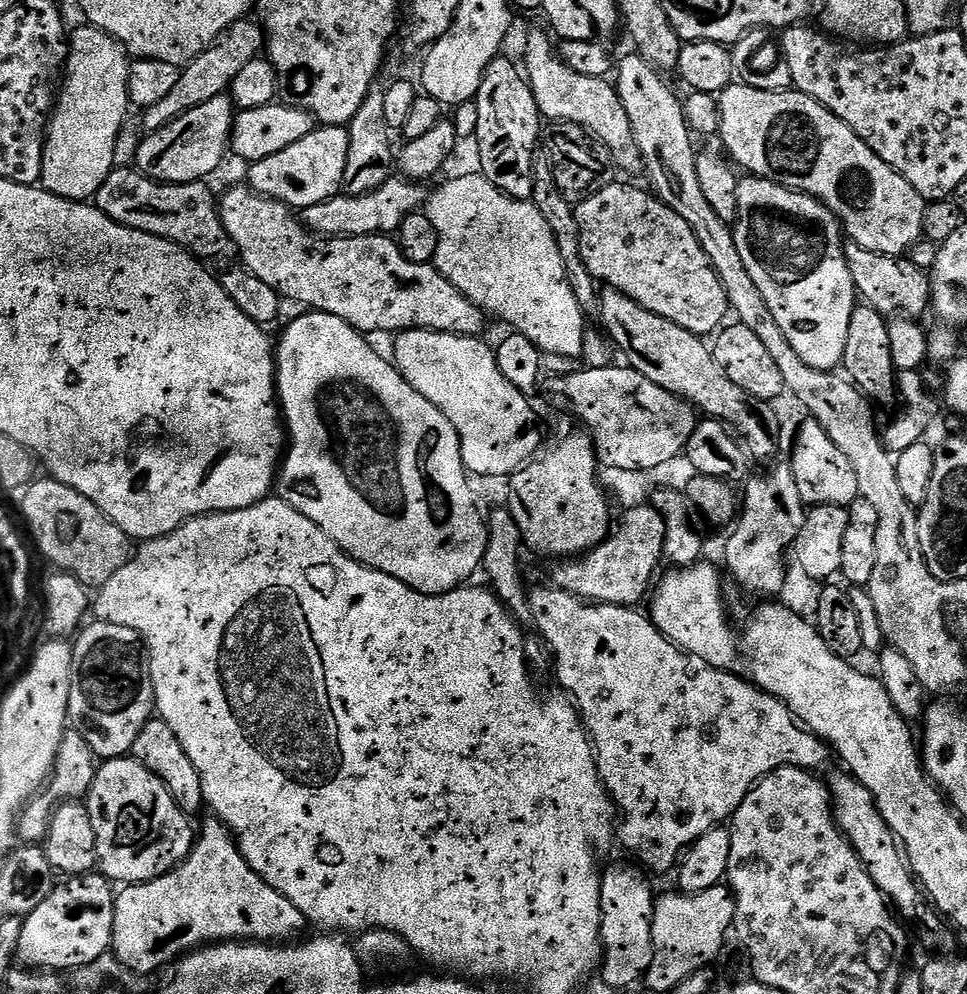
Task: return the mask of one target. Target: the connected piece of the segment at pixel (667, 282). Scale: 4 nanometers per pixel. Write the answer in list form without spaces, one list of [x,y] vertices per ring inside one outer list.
[[[609,182],[605,188],[575,205],[582,262],[601,285],[629,296],[646,310],[682,326],[682,330],[690,330],[701,338],[711,337],[730,316],[726,290],[692,227],[664,205],[659,196],[648,192],[632,184]]]

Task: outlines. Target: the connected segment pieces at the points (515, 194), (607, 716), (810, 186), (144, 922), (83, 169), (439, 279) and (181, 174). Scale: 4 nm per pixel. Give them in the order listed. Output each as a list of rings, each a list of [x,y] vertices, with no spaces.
[[[500,54],[490,62],[474,99],[474,107],[476,106],[476,152],[480,155],[479,175],[487,178],[498,190],[505,192],[509,201],[519,202],[532,199],[532,187],[536,181],[534,157],[537,155],[537,153],[535,154],[536,148],[538,152],[538,145],[542,140],[542,127],[540,128],[542,115],[525,73],[517,65],[516,69],[505,56]]]
[[[555,586],[536,588],[527,593],[528,606],[532,615],[534,628],[540,631],[540,636],[552,647],[552,656],[556,659],[556,676],[563,691],[574,701],[579,712],[584,729],[588,731],[588,739],[592,741],[592,751],[596,753],[596,769],[604,789],[612,797],[612,803],[618,813],[618,844],[632,856],[637,856],[639,863],[649,873],[668,872],[677,867],[682,853],[702,834],[711,828],[721,827],[742,806],[746,794],[763,778],[779,768],[802,768],[805,770],[820,770],[830,757],[830,749],[823,740],[818,739],[813,732],[804,727],[787,706],[780,701],[779,696],[771,696],[760,688],[753,686],[747,679],[741,678],[735,672],[721,672],[719,668],[710,666],[702,658],[690,656],[676,644],[672,644],[660,631],[653,626],[651,619],[644,616],[632,606],[622,604],[593,604],[585,602],[578,596]]]
[[[739,82],[729,84],[719,93],[718,105],[718,140],[724,143],[725,150],[729,152],[727,155],[741,169],[745,168],[745,173],[820,200],[840,221],[843,235],[851,243],[862,246],[862,250],[900,258],[907,253],[904,252],[907,248],[921,243],[925,200],[914,186],[910,186],[910,182],[906,182],[906,178],[902,178],[902,174],[886,166],[886,162],[882,162],[882,158],[878,158],[878,154],[874,154],[874,150],[870,150],[870,146],[866,146],[866,142],[862,142],[862,138],[858,138],[846,122],[842,122],[842,118],[826,110],[826,106],[794,88],[762,91]]]
[[[208,818],[204,825],[199,825],[198,835],[195,837],[192,845],[192,852],[183,860],[181,864],[176,865],[171,872],[164,876],[154,878],[145,884],[130,884],[121,887],[115,893],[116,905],[114,906],[114,926],[112,927],[112,946],[111,955],[120,959],[120,964],[124,968],[129,968],[132,972],[156,972],[159,968],[171,965],[180,959],[181,956],[188,955],[189,952],[205,947],[209,944],[219,944],[221,942],[288,942],[293,939],[292,932],[300,932],[306,928],[306,921],[300,911],[294,906],[294,902],[290,902],[282,894],[278,894],[278,890],[274,890],[265,882],[244,860],[243,853],[237,846],[235,840],[232,839],[232,833],[221,820]]]
[[[83,26],[71,33],[66,48],[62,83],[44,137],[40,184],[67,200],[88,202],[106,182],[114,167],[116,139],[130,113],[128,103],[129,57],[102,29]]]
[[[247,186],[232,188],[224,197],[221,195],[218,207],[231,247],[240,251],[239,263],[262,278],[262,282],[285,301],[297,300],[305,304],[305,309],[334,314],[334,318],[342,318],[342,322],[365,334],[399,334],[421,328],[427,332],[449,332],[459,336],[481,335],[486,314],[466,299],[435,266],[410,262],[391,235],[317,238],[300,227],[287,204],[259,196]]]
[[[227,95],[202,102],[194,110],[186,110],[174,122],[162,126],[157,132],[149,132],[136,148],[135,167],[143,176],[159,184],[189,184],[195,180],[204,182],[230,152],[230,137],[234,119],[234,105]]]

